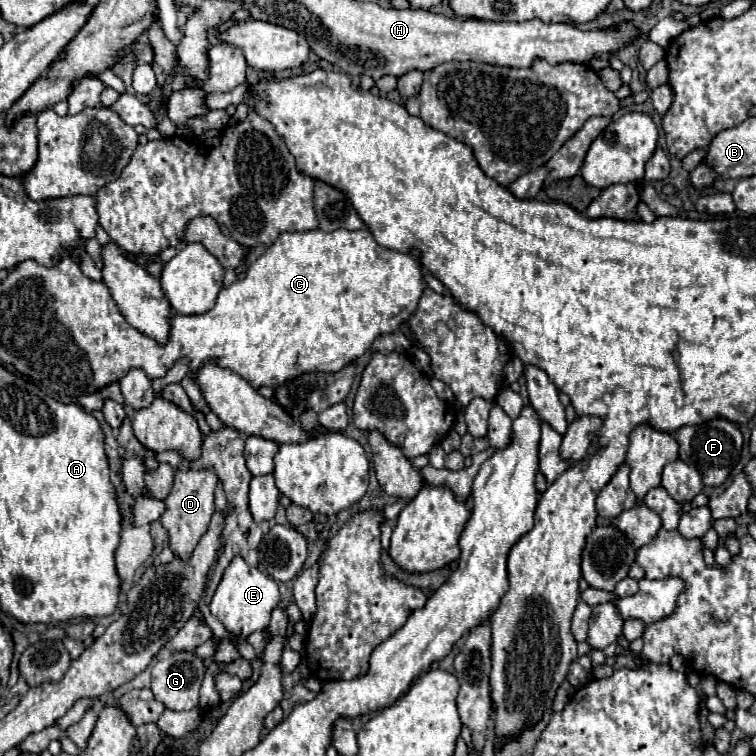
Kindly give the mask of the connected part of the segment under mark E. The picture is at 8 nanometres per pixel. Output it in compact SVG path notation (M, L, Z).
M236 556L230 566L226 568L222 582L212 596L210 602L210 612L224 624L224 628L234 634L234 636L250 636L256 630L266 630L270 612L278 606L280 602L280 592L276 580L272 576L260 572L258 568L252 568L244 562L242 556Z

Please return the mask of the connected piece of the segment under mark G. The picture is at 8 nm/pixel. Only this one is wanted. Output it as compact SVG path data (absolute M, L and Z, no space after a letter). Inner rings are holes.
M174 652L152 668L152 692L168 710L192 710L206 674L204 660L194 652Z

